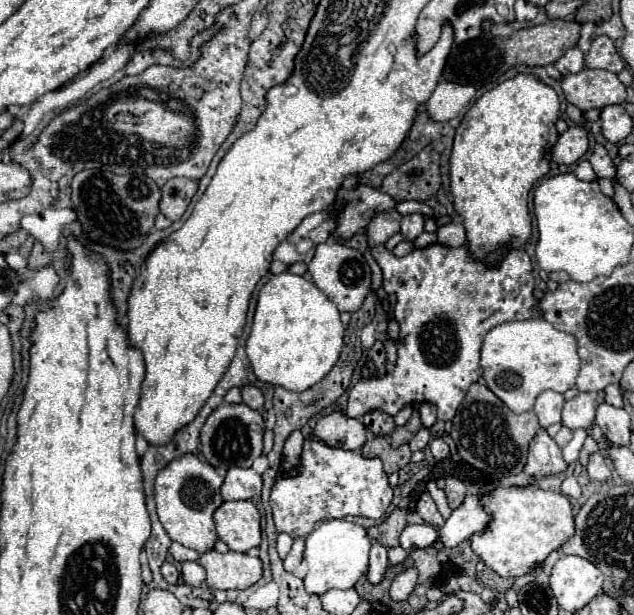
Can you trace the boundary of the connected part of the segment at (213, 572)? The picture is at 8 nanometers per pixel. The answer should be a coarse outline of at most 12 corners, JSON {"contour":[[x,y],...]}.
{"contour":[[207,551],[199,565],[211,589],[247,589],[261,579],[259,557]]}

